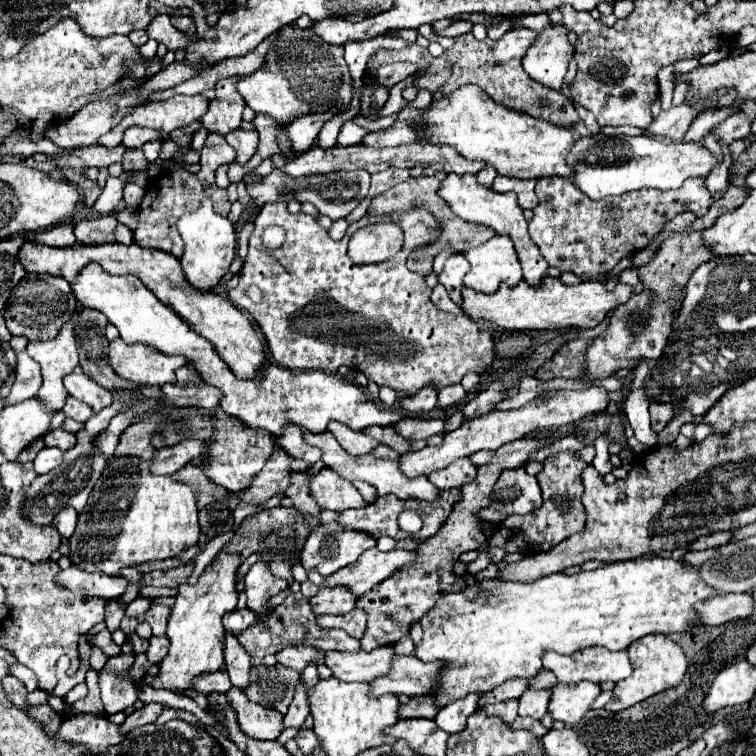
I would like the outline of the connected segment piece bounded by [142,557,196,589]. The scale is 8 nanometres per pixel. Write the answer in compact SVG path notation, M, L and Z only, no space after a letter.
M196 557L188 563L188 565L180 565L176 569L170 569L170 571L162 571L162 575L144 575L142 577L142 585L154 585L154 587L176 587L180 583L186 583L188 577L192 575L194 571L194 565L196 565Z

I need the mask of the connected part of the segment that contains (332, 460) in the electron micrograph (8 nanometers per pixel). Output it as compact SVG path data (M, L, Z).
M304 431L304 439L310 443L310 445L316 445L316 447L320 447L322 451L324 451L324 455L322 455L322 461L330 467L330 469L334 469L338 475L342 475L344 479L350 479L350 481L364 481L364 483L370 483L372 487L376 487L376 491L378 491L378 497L382 497L382 495L390 495L390 493L394 493L396 497L400 497L400 499L416 499L416 501L436 501L438 499L438 495L440 495L440 489L434 485L434 483L430 483L428 479L426 479L426 475L420 475L420 477L416 477L416 479L408 479L402 471L400 471L400 453L396 453L394 449L390 449L390 447L384 447L384 445L380 445L380 447L376 447L376 451L372 451L372 453L368 453L368 455L360 455L360 457L354 457L354 455L350 455L350 453L346 453L342 447L340 447L340 443L332 437L332 433L330 431L324 431L324 433L310 433L310 431Z

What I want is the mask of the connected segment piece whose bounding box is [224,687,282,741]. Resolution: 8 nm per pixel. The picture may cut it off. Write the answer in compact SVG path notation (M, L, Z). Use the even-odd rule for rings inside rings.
M238 687L228 689L226 693L228 703L232 703L232 709L238 715L238 725L244 735L252 739L276 739L282 731L282 713L276 709L262 707L260 703L252 703L246 693Z

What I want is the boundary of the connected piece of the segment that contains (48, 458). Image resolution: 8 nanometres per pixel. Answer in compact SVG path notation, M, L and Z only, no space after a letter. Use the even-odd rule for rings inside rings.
M44 447L34 459L34 471L38 475L44 475L56 469L60 463L62 463L62 451L58 447Z

